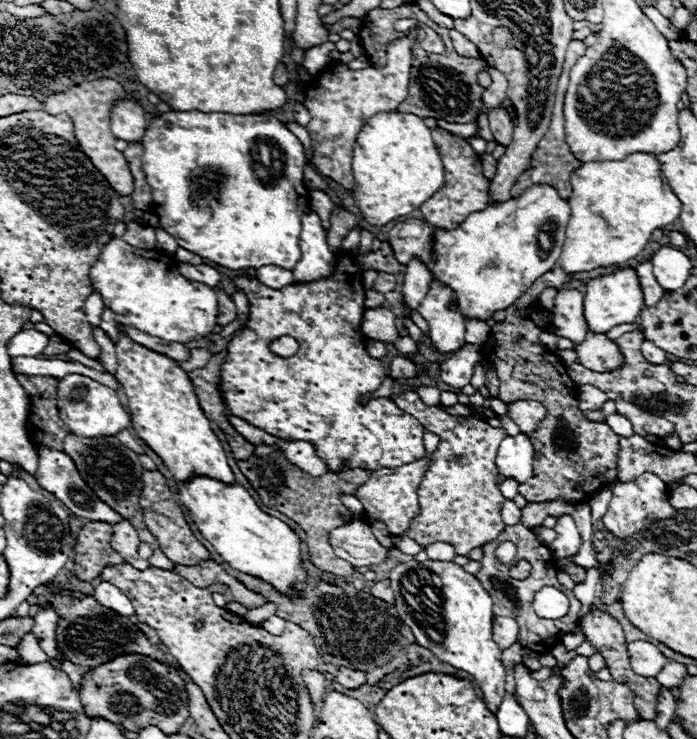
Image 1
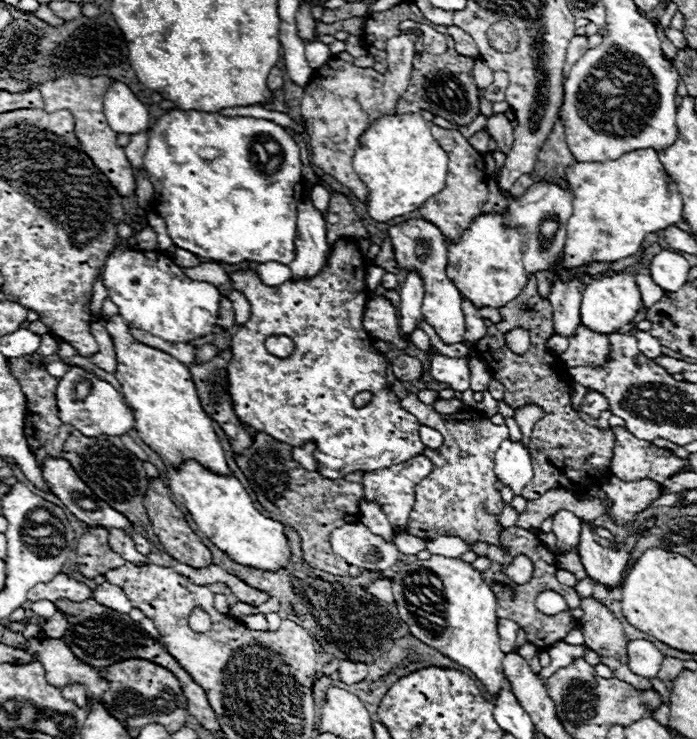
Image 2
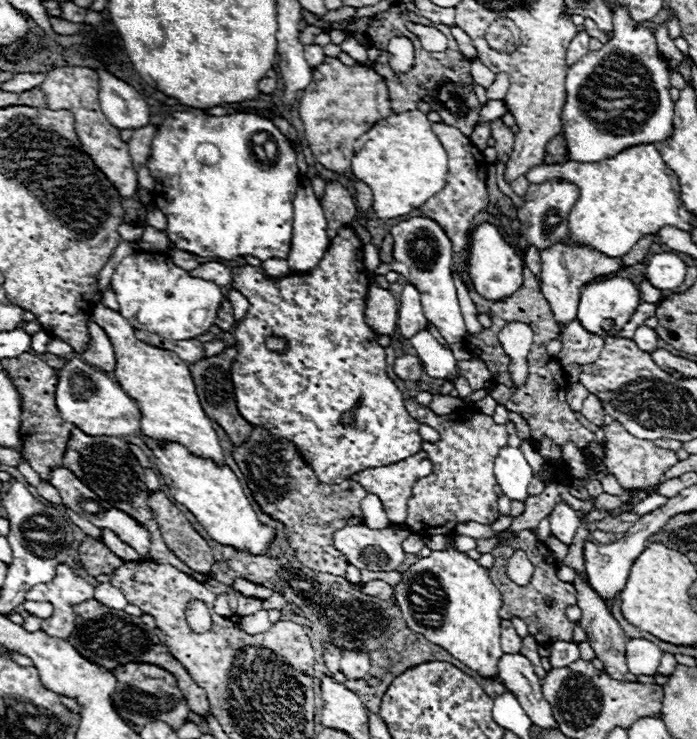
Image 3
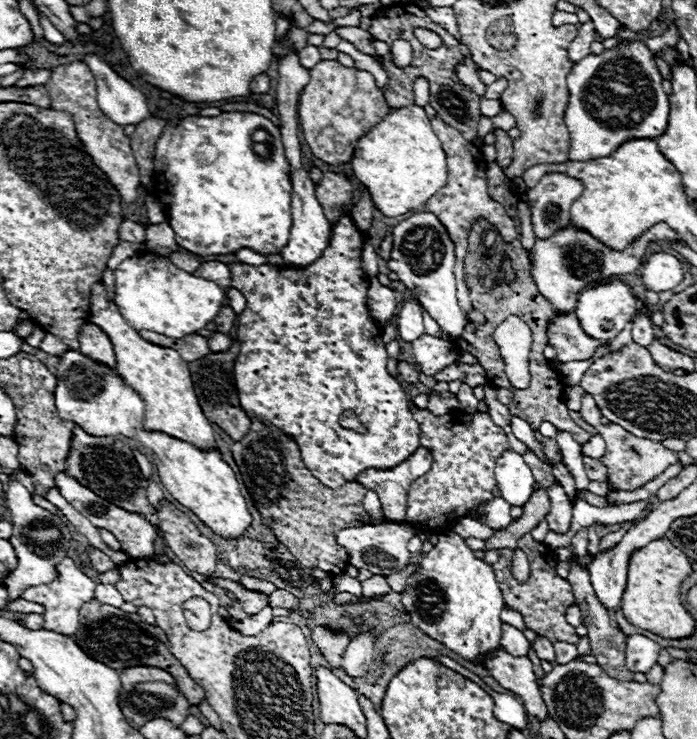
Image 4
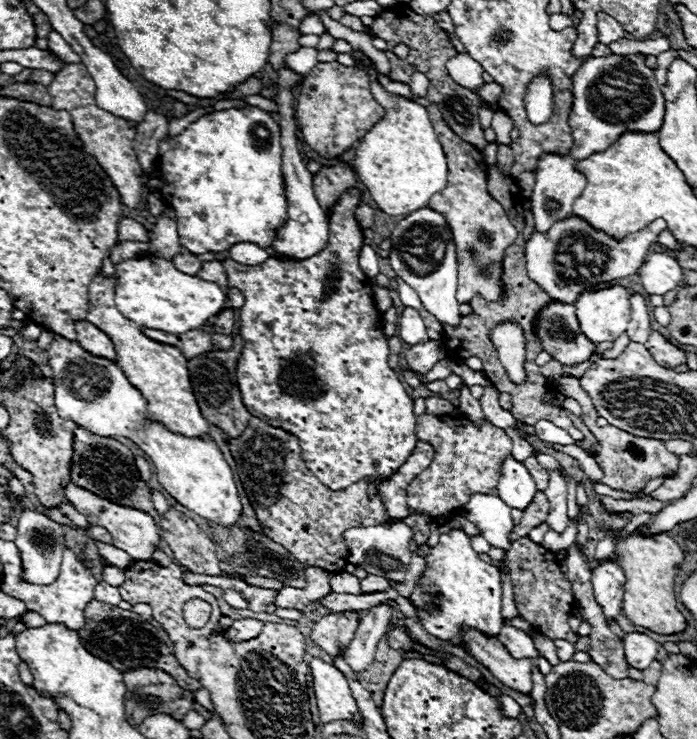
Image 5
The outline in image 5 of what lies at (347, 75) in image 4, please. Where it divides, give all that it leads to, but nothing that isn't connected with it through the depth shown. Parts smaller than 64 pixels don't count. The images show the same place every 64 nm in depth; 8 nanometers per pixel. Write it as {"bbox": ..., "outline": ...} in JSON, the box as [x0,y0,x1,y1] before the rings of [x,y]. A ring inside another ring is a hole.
{"bbox":[296,62,384,158],"outline":[[[318,62],[306,76],[296,102],[296,120],[304,142],[322,158],[338,158],[352,148],[378,120],[384,108],[370,92],[370,76],[364,70],[338,62]]]}

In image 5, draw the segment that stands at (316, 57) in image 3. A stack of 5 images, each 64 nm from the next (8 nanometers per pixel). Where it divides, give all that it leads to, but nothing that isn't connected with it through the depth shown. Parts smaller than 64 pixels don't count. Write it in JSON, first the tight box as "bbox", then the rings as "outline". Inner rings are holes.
{"bbox":[284,48,318,76],"outline":[[[300,48],[298,52],[288,54],[284,64],[290,66],[294,72],[300,72],[302,76],[306,76],[312,70],[312,66],[318,62],[316,54],[318,54],[316,48]]]}

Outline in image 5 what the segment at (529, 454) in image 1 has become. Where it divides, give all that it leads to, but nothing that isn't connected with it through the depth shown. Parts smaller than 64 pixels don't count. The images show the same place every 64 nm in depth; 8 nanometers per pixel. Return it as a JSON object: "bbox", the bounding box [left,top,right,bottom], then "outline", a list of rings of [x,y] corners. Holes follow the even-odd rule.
{"bbox":[496,456,536,510],"outline":[[[506,456],[502,460],[500,482],[498,482],[496,490],[498,490],[498,496],[510,508],[524,510],[536,494],[536,484],[522,462],[518,462],[514,456]]]}

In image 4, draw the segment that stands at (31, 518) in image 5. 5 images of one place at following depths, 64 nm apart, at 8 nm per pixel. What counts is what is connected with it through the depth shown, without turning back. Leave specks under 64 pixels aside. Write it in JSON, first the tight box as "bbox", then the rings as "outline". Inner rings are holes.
{"bbox":[4,481,72,600],"outline":[[[19,481],[9,482],[4,500],[6,500],[6,508],[12,514],[10,516],[10,522],[12,522],[10,544],[12,548],[16,548],[16,558],[18,558],[16,568],[8,572],[4,580],[4,588],[10,600],[18,600],[24,588],[36,586],[36,584],[48,584],[56,578],[56,566],[60,564],[60,560],[66,558],[72,534],[60,516],[54,516],[48,510],[34,504],[31,493]]]}

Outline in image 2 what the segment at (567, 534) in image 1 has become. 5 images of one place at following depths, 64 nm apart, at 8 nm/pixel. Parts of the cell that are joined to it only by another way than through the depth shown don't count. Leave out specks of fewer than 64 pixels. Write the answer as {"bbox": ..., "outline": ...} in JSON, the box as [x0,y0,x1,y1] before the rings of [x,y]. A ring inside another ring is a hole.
{"bbox":[552,510,580,554],"outline":[[[560,510],[554,516],[554,526],[552,532],[556,534],[556,548],[566,554],[578,548],[578,538],[580,538],[580,520],[568,512],[568,510]]]}

